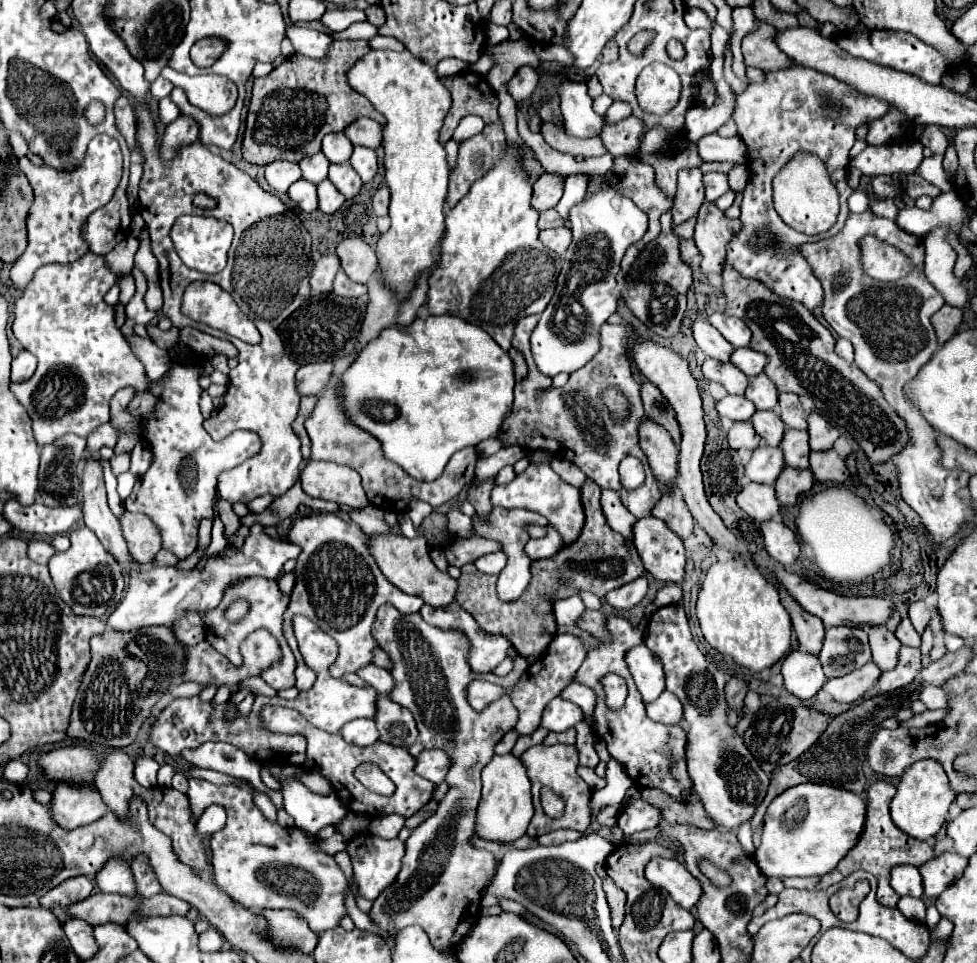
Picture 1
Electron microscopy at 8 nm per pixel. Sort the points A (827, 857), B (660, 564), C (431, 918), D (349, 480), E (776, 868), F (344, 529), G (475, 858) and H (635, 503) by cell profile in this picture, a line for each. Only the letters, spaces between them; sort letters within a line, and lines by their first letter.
A E
B
C G
D
F
H

